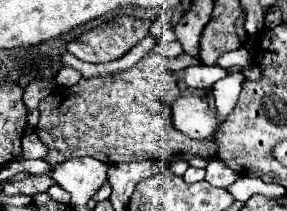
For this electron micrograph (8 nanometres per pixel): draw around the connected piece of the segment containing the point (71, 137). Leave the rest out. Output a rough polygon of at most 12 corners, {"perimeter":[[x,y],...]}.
{"perimeter":[[167,57],[57,87],[35,133],[51,167],[215,157],[175,131]]}

